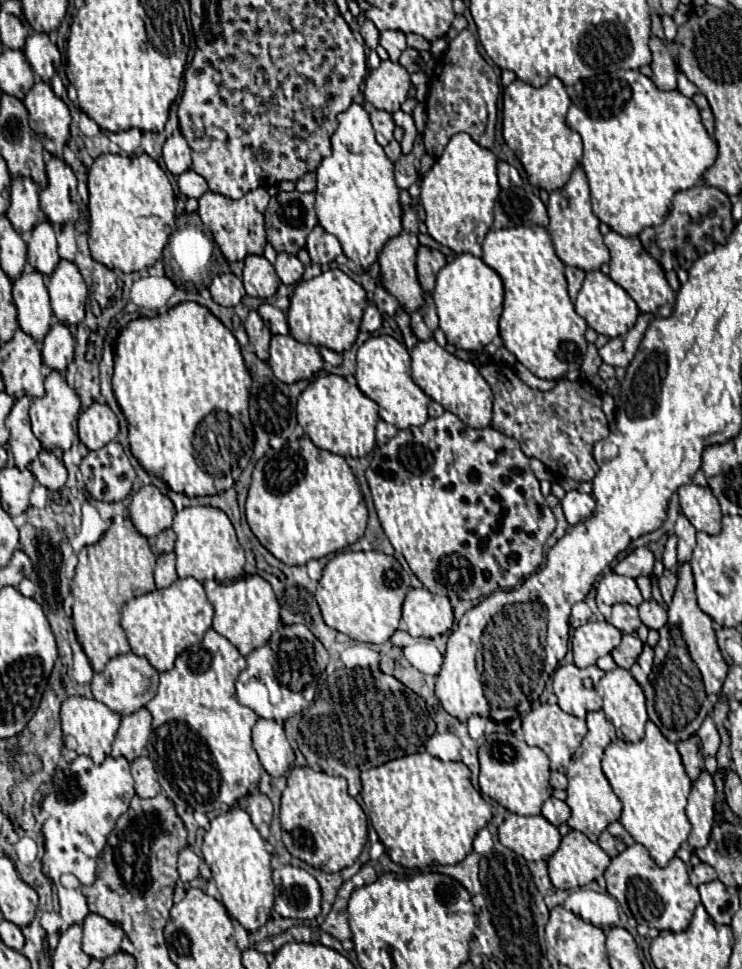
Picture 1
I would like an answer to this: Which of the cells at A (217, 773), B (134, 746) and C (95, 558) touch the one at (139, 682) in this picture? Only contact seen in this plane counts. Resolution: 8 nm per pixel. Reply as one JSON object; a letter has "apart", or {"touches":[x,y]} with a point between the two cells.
{"A":{"touches":[155,691]},"B":{"touches":[134,711]},"C":{"touches":[110,659]}}

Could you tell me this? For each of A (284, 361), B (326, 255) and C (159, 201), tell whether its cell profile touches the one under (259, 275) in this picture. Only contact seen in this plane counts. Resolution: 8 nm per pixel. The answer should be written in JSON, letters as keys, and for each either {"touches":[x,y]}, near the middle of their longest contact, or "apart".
{"A":"apart","B":"apart","C":"apart"}

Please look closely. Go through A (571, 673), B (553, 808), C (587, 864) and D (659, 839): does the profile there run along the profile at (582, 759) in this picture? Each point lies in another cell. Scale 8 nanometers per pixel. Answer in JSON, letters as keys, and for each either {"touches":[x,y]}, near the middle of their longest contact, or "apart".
{"A":{"touches":[592,711]},"B":{"touches":[570,811]},"C":{"touches":[584,835]},"D":{"touches":[608,779]}}

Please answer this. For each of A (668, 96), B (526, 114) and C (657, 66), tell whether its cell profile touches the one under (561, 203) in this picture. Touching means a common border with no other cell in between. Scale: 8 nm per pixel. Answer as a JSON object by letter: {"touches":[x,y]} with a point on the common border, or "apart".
{"A":{"touches":[589,194]},"B":{"touches":[567,179]},"C":"apart"}

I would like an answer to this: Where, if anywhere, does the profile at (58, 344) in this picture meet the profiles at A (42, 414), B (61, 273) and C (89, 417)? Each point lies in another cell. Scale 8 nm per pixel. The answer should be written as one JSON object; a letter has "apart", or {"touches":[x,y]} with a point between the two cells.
{"A":{"touches":[57,371]},"B":{"touches":[60,322]},"C":"apart"}

